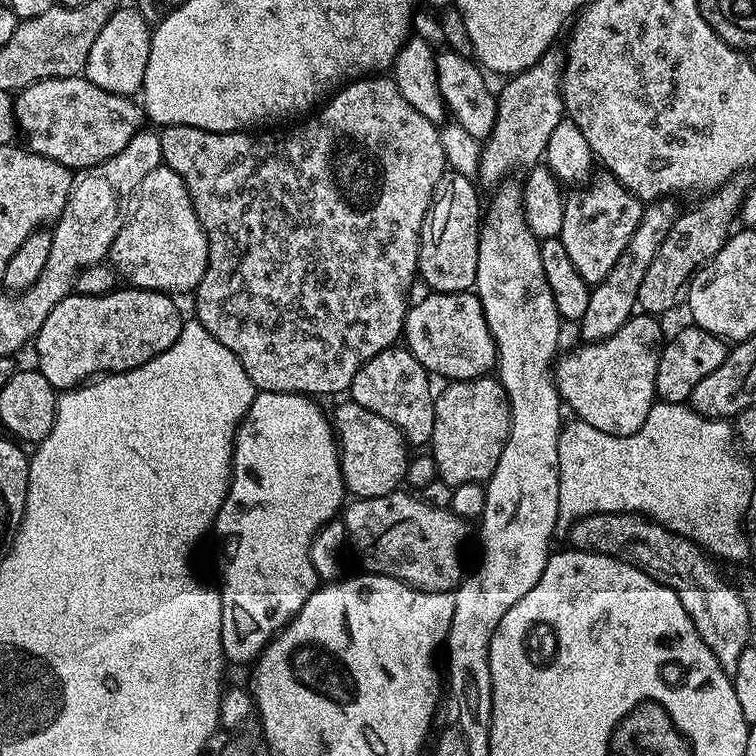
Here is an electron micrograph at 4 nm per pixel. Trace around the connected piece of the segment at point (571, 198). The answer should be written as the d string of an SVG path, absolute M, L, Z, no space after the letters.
M593 179L567 193L562 230L558 237L562 246L566 246L570 262L574 262L574 270L582 274L589 286L601 284L610 270L614 270L645 210L645 205L630 194L630 190L616 180L603 179Z

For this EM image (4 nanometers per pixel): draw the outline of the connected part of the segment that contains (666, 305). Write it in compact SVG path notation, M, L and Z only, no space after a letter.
M744 174L732 177L715 192L705 195L697 208L677 215L670 234L666 234L666 242L662 242L654 262L650 262L650 270L646 270L646 278L642 278L642 286L638 286L636 303L645 313L668 312L687 301L689 280L718 254L730 235L732 219L735 221L740 215L740 205L750 187L746 177Z

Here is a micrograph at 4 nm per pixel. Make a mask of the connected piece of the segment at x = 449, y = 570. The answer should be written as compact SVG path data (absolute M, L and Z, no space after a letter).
M397 490L378 498L353 499L343 509L342 519L348 531L351 551L356 551L357 558L364 563L365 573L389 576L419 592L452 592L460 587L466 572L464 539L468 536L469 521L451 508L435 508L411 491Z

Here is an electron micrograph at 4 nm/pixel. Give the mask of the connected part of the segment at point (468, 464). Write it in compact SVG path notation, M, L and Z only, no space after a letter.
M491 375L480 376L476 380L454 380L447 385L444 393L435 397L434 434L430 441L430 455L436 463L439 480L451 484L484 484L494 474L498 458L502 458L502 446L510 434L510 402L506 390L499 379Z

